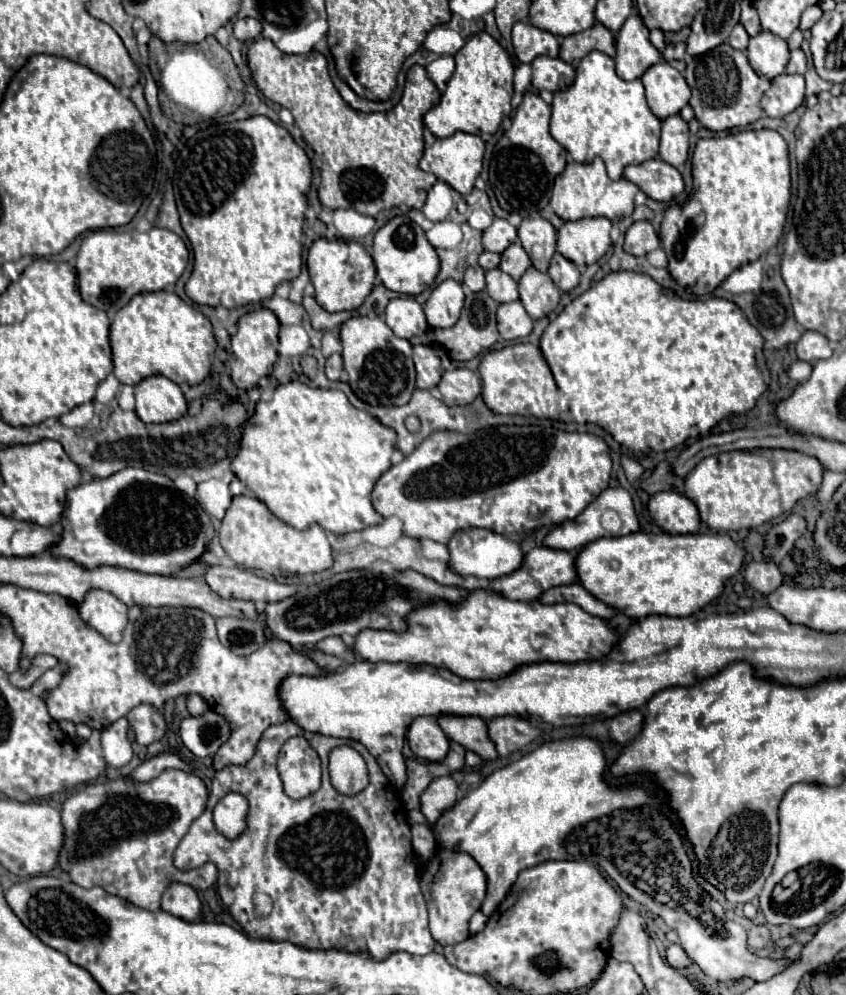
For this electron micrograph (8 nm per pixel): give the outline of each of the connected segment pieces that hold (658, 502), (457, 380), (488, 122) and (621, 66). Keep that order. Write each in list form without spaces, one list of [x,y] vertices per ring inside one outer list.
[[[663,491],[649,499],[649,511],[655,523],[667,533],[697,533],[701,527],[699,509],[683,493]]]
[[[469,369],[445,371],[437,389],[441,393],[441,401],[447,407],[467,405],[481,393],[481,379]]]
[[[475,33],[455,55],[455,73],[451,75],[439,105],[429,109],[423,121],[425,127],[435,137],[449,137],[457,131],[471,135],[495,133],[501,121],[507,115],[511,115],[511,97],[513,97],[511,57],[489,33]]]
[[[631,15],[617,33],[615,67],[621,79],[637,79],[661,59],[661,53],[649,41],[649,29],[639,15]]]

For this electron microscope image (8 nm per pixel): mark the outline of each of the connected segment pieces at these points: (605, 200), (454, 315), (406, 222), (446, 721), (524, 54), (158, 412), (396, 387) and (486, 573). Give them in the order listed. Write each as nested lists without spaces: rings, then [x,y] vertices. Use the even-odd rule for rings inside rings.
[[[595,157],[591,163],[575,163],[569,161],[563,173],[555,177],[551,207],[563,221],[577,221],[583,217],[607,217],[607,219],[621,219],[633,213],[633,199],[639,187],[627,179],[609,179],[605,171],[603,159]]]
[[[445,279],[433,291],[427,303],[423,305],[427,323],[431,327],[453,327],[457,323],[461,307],[463,307],[463,289],[461,283],[453,279]]]
[[[407,215],[393,217],[387,225],[383,225],[375,233],[371,257],[375,261],[377,277],[381,279],[381,283],[387,289],[395,293],[403,293],[403,295],[417,295],[425,291],[433,283],[435,275],[439,273],[439,257],[435,249],[427,241],[425,231]]]
[[[439,715],[435,717],[443,733],[461,743],[465,749],[479,753],[483,759],[497,759],[497,751],[487,737],[485,721],[481,717],[461,717],[461,715]]]
[[[527,21],[513,25],[513,49],[521,63],[531,63],[539,55],[557,57],[559,41],[553,33],[533,27]]]
[[[163,375],[147,377],[135,385],[135,399],[135,413],[143,423],[175,421],[187,411],[187,403],[179,385]]]
[[[357,315],[341,325],[343,367],[349,375],[353,393],[369,405],[407,405],[415,391],[415,367],[411,359],[411,343],[399,339],[387,327],[383,317]]]
[[[487,529],[457,531],[447,543],[447,547],[449,547],[449,569],[461,577],[477,575],[481,579],[497,579],[515,571],[523,561],[523,551],[517,541],[507,539],[505,535],[499,535]]]

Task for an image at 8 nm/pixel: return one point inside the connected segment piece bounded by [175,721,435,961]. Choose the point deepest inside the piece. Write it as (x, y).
(290, 876)

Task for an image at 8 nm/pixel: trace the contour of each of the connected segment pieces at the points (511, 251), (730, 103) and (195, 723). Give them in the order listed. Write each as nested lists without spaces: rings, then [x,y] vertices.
[[[513,243],[509,245],[503,253],[501,253],[501,265],[499,265],[505,273],[509,273],[515,281],[521,279],[521,275],[531,267],[531,259],[525,253],[525,249],[521,247],[521,243]]]
[[[723,43],[699,57],[687,55],[685,63],[687,63],[685,79],[693,93],[689,105],[693,107],[695,117],[703,127],[711,131],[727,131],[735,127],[747,127],[763,115],[759,107],[763,89],[759,87],[759,77],[751,69],[747,55],[743,51],[737,51],[729,47],[729,43]]]
[[[209,709],[199,717],[185,717],[179,727],[183,745],[197,757],[213,757],[217,749],[231,737],[231,725],[225,717]]]

